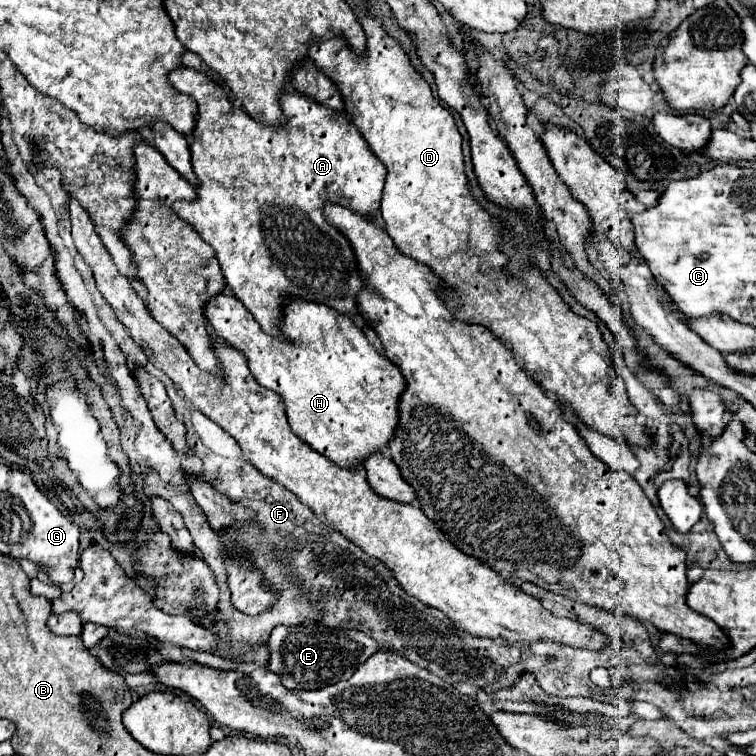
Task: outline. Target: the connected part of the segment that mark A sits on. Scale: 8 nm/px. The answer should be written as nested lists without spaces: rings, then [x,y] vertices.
[[[177,67],[169,73],[169,81],[177,91],[189,95],[197,103],[195,127],[189,137],[191,165],[197,177],[197,199],[175,201],[173,211],[183,221],[191,223],[191,227],[201,233],[201,239],[215,249],[225,283],[233,295],[247,307],[265,333],[279,333],[277,317],[287,295],[329,305],[343,315],[357,313],[355,299],[361,281],[353,249],[349,241],[323,219],[323,203],[335,201],[363,215],[375,215],[379,209],[379,193],[387,169],[383,169],[383,163],[371,153],[359,129],[355,129],[343,113],[295,89],[285,89],[279,95],[285,123],[267,125],[249,117],[243,108],[234,113],[225,91],[209,85],[209,77],[195,69]]]

